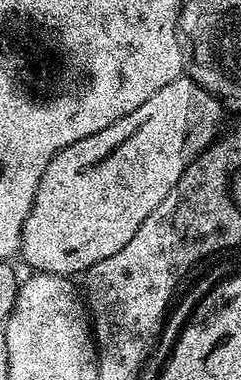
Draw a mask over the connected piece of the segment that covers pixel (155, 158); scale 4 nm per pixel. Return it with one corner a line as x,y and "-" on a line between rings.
184,76
173,80
173,84
165,84
165,88
159,89
158,92
153,92
153,96
149,96
149,100
145,100
145,104
141,104
141,108
133,108
133,112
129,112
129,116
121,116
121,120
109,124
109,128
101,128
101,132
93,132
93,136
85,136
85,140
77,140
66,146
61,152
57,152
57,156
53,156
53,160
49,160
45,172
41,172
41,184
37,184
35,199
29,208
29,214
25,216
19,245
21,258
32,266
30,268
32,271
40,274
79,276
93,264
105,260
105,256
113,256
113,252
121,252
121,248
125,248
125,244
129,244
129,240
133,240
137,228
141,228
141,224
145,224
145,216
149,216
149,212
153,212
153,208
157,208
157,204
161,204
161,200
165,200
165,196
169,196
169,192
173,192
173,184
177,184
177,180
181,180
185,168
191,161
201,152
208,150
211,143
220,137
221,131
224,129
223,106
224,103
218,96
201,88
201,84
197,84
190,76

